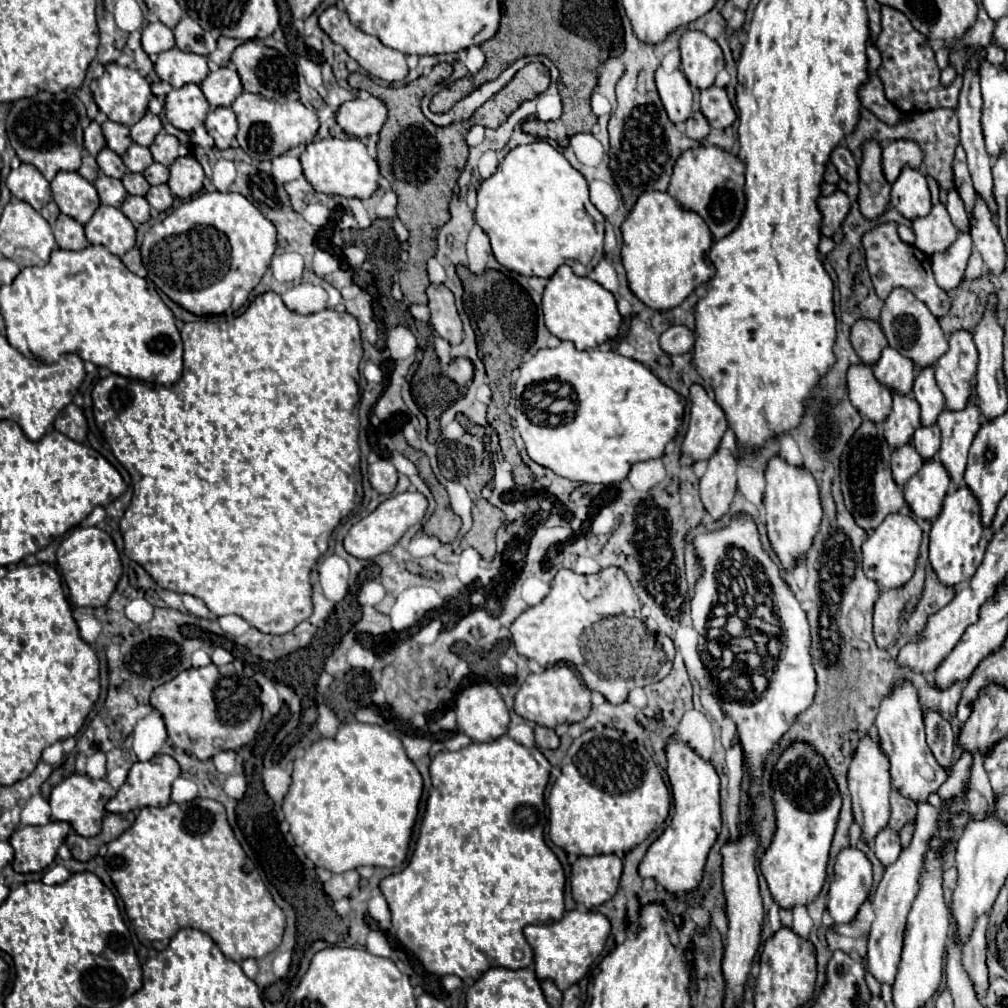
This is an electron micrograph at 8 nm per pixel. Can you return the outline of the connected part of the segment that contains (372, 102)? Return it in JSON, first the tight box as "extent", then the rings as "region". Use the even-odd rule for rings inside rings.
{"extent":[337,96,387,138],"region":[[[369,96],[367,100],[349,100],[337,110],[337,124],[343,128],[347,136],[365,138],[371,134],[379,134],[383,122],[387,118],[385,104]]]}

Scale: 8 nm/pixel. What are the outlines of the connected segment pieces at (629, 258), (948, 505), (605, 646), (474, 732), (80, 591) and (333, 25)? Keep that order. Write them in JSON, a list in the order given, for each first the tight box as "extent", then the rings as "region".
[{"extent":[621,192,715,312],"region":[[[667,192],[641,194],[623,222],[621,232],[621,260],[629,288],[655,312],[667,312],[679,306],[695,288],[715,276],[715,266],[707,258],[711,248],[711,232],[707,224],[695,212],[681,210]]]},{"extent":[929,486,985,586],"region":[[[959,486],[955,492],[949,490],[939,518],[933,520],[929,540],[929,560],[939,580],[947,586],[957,586],[965,578],[973,576],[985,554],[985,526],[981,522],[981,508],[975,494],[967,486]]]},{"extent":[511,566,655,704],"region":[[[613,566],[591,576],[581,576],[575,574],[573,570],[559,570],[551,582],[549,596],[537,606],[527,608],[511,624],[511,634],[519,656],[531,658],[539,662],[543,668],[549,668],[557,662],[573,664],[575,670],[581,674],[583,682],[587,684],[587,688],[601,692],[611,704],[625,702],[631,688],[645,686],[647,666],[655,648],[655,638],[651,634],[647,642],[647,628],[641,616],[641,602],[635,590],[631,588],[631,582],[627,580],[623,570]]]},{"extent":[457,682,509,742],"region":[[[481,682],[465,688],[457,702],[457,726],[473,742],[491,742],[507,734],[509,712],[497,688]]]},{"extent":[57,526,121,608],"region":[[[95,526],[73,528],[57,548],[57,564],[69,588],[71,602],[81,608],[105,606],[121,578],[121,560],[115,550],[115,544],[105,530],[99,530]]]},{"extent":[319,6,407,82],"region":[[[335,6],[327,8],[321,16],[319,16],[319,26],[321,30],[339,46],[345,48],[345,52],[359,62],[361,68],[365,68],[371,76],[377,76],[377,78],[383,78],[387,82],[397,82],[397,80],[403,80],[407,76],[407,64],[405,64],[405,54],[399,52],[399,50],[393,50],[389,46],[385,46],[379,38],[375,36],[369,36],[361,30],[357,30],[351,22],[349,22],[349,16],[345,10],[337,10]]]}]

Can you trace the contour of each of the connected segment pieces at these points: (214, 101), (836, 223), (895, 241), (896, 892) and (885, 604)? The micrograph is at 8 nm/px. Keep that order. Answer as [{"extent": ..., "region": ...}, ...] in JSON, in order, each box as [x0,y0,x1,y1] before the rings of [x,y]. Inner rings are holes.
[{"extent":[201,66,243,108],"region":[[[221,66],[217,72],[207,74],[207,78],[201,82],[201,90],[207,102],[213,108],[217,108],[217,106],[231,106],[233,100],[243,92],[243,86],[237,70]]]},{"extent":[817,190,851,236],"region":[[[837,190],[831,196],[821,196],[817,200],[817,206],[819,206],[821,214],[823,214],[821,234],[823,236],[833,236],[841,228],[841,222],[845,220],[851,204],[849,204],[847,194],[843,194],[841,190]]]},{"extent":[863,222,951,318],"region":[[[887,222],[887,224],[881,224],[875,230],[867,232],[863,236],[863,246],[865,246],[865,256],[867,256],[867,268],[871,272],[871,280],[873,280],[873,286],[875,286],[875,292],[879,298],[885,300],[893,288],[903,286],[903,288],[911,290],[921,302],[925,302],[935,318],[941,318],[949,312],[949,306],[951,306],[949,294],[945,294],[935,284],[929,256],[919,252],[915,246],[901,242],[901,238],[897,236],[897,224]]]},{"extent":[867,802,967,984],"region":[[[917,802],[917,828],[913,834],[913,840],[907,848],[903,848],[901,856],[897,858],[895,864],[887,866],[885,876],[873,896],[873,904],[875,904],[875,920],[871,924],[871,932],[869,932],[869,944],[867,944],[867,970],[881,982],[881,984],[893,984],[895,982],[895,972],[899,970],[899,956],[903,952],[903,928],[907,924],[907,912],[911,910],[911,904],[919,892],[919,874],[921,874],[921,866],[923,866],[923,854],[927,850],[927,842],[935,832],[941,832],[943,838],[951,840],[949,842],[949,850],[953,852],[953,840],[959,836],[959,832],[963,830],[967,816],[959,814],[959,816],[947,816],[951,820],[951,828],[939,828],[937,820],[941,818],[941,812],[937,808],[933,808],[929,802],[919,804]]]},{"extent":[873,576,923,648],"region":[[[915,576],[915,582],[907,582],[903,588],[893,590],[881,590],[879,598],[875,602],[875,614],[873,614],[873,634],[879,648],[887,648],[897,640],[899,634],[899,616],[905,610],[907,604],[917,604],[921,598],[923,580]]]}]

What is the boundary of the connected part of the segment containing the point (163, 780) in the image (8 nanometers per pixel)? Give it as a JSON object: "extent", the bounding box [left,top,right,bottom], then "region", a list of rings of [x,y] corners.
{"extent":[107,756,179,814],"region":[[[155,756],[149,762],[137,762],[129,770],[125,784],[107,802],[107,812],[123,814],[145,806],[167,806],[171,802],[171,784],[179,776],[179,764],[171,756]]]}

